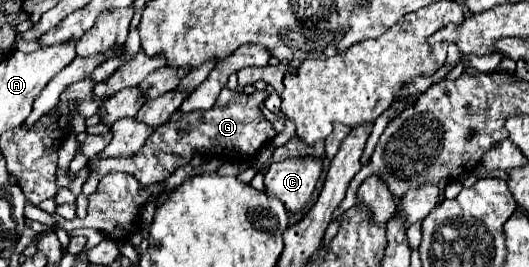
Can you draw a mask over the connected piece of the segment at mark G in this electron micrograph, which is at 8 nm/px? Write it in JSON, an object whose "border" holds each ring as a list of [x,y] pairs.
{"border":[[[227,87],[217,97],[217,103],[209,111],[175,111],[171,119],[155,127],[153,135],[147,139],[143,149],[135,157],[93,157],[87,163],[89,175],[103,177],[111,171],[125,171],[135,175],[141,185],[153,185],[157,181],[165,181],[177,167],[187,165],[193,155],[217,155],[221,159],[249,159],[261,147],[265,147],[277,133],[273,125],[261,113],[261,103],[267,99],[267,91],[255,91],[253,95],[245,95],[239,91],[229,91]]]}

